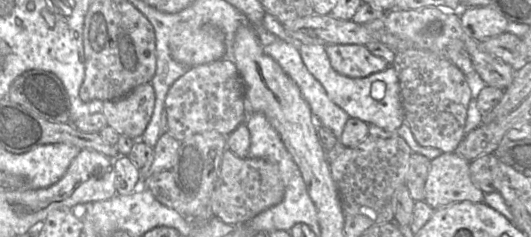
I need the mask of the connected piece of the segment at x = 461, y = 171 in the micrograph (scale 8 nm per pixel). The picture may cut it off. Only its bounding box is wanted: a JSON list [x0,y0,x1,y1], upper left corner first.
[424,152,485,209]

